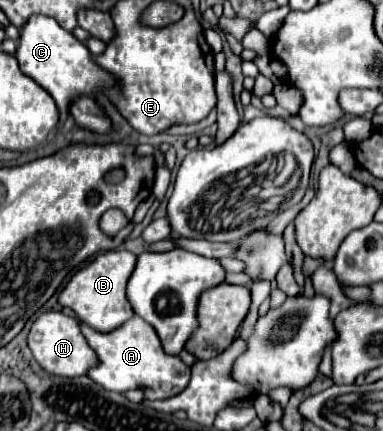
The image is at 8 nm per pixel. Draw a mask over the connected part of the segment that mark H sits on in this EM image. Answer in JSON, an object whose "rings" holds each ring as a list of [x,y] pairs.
{"rings":[[[61,311],[41,313],[35,319],[27,341],[37,363],[53,375],[81,377],[87,375],[89,369],[97,367],[97,353],[89,347],[89,343],[85,343],[85,337],[81,335],[81,321],[77,317],[67,317]]]}

